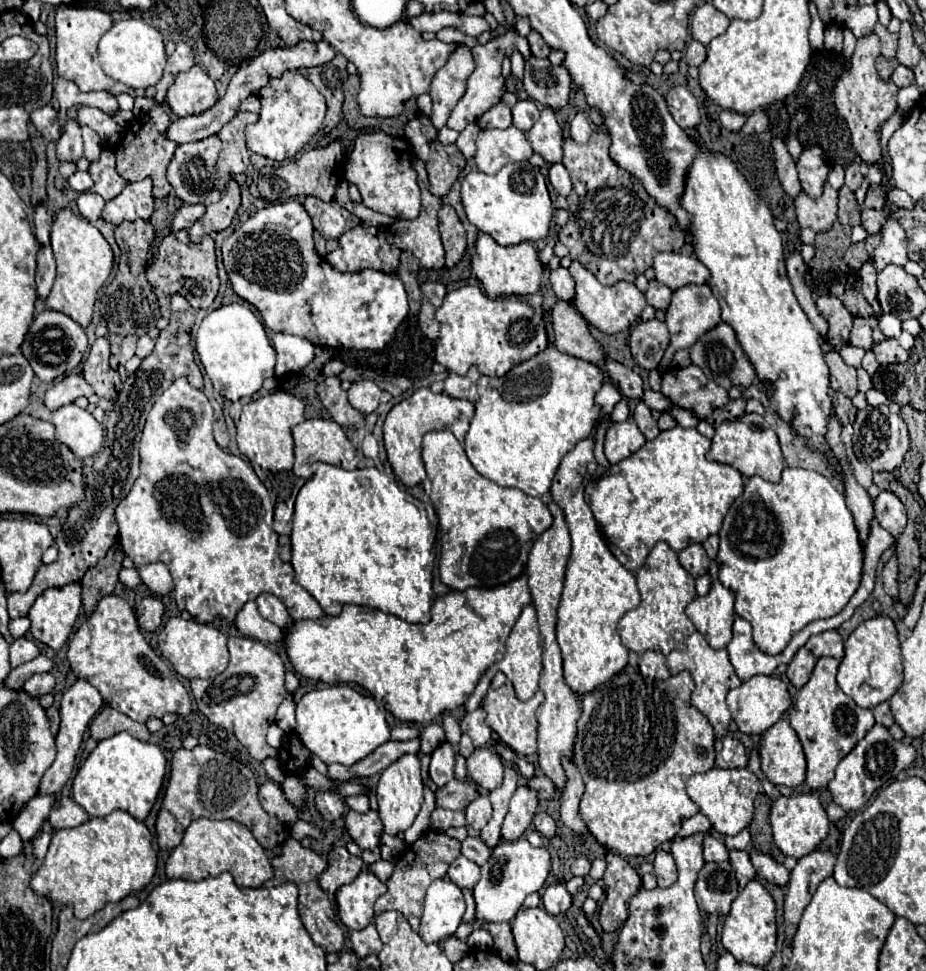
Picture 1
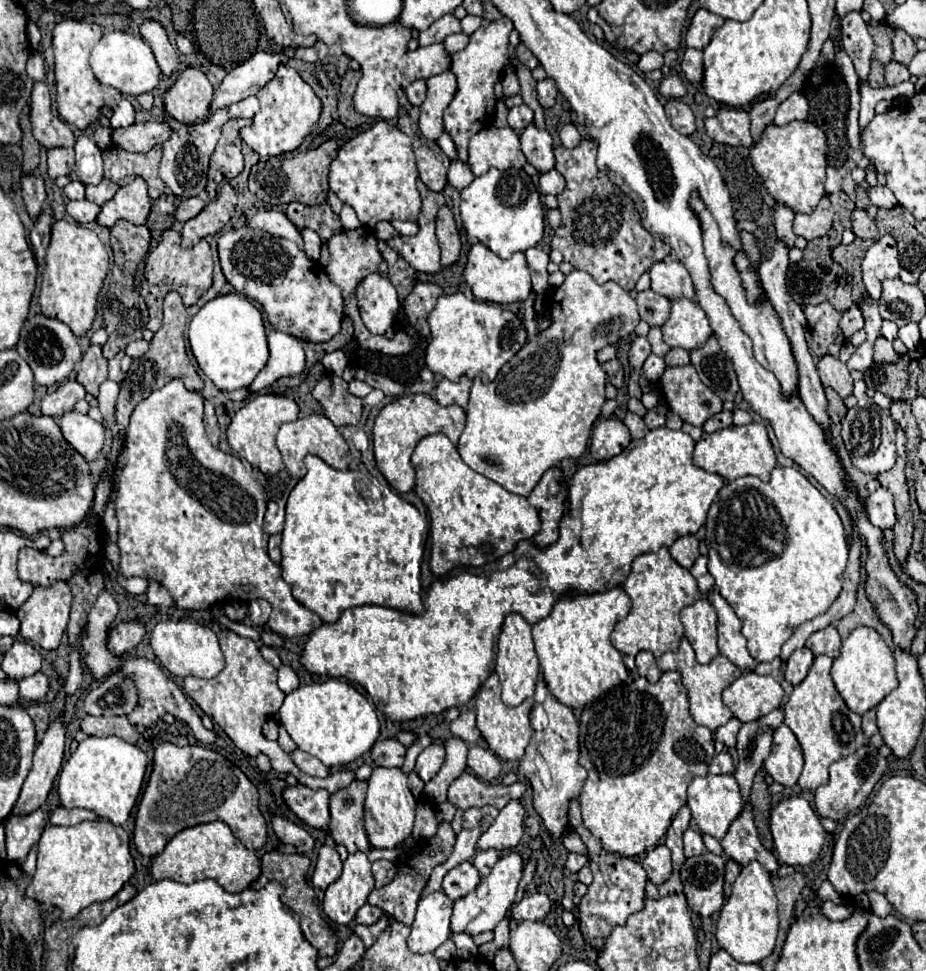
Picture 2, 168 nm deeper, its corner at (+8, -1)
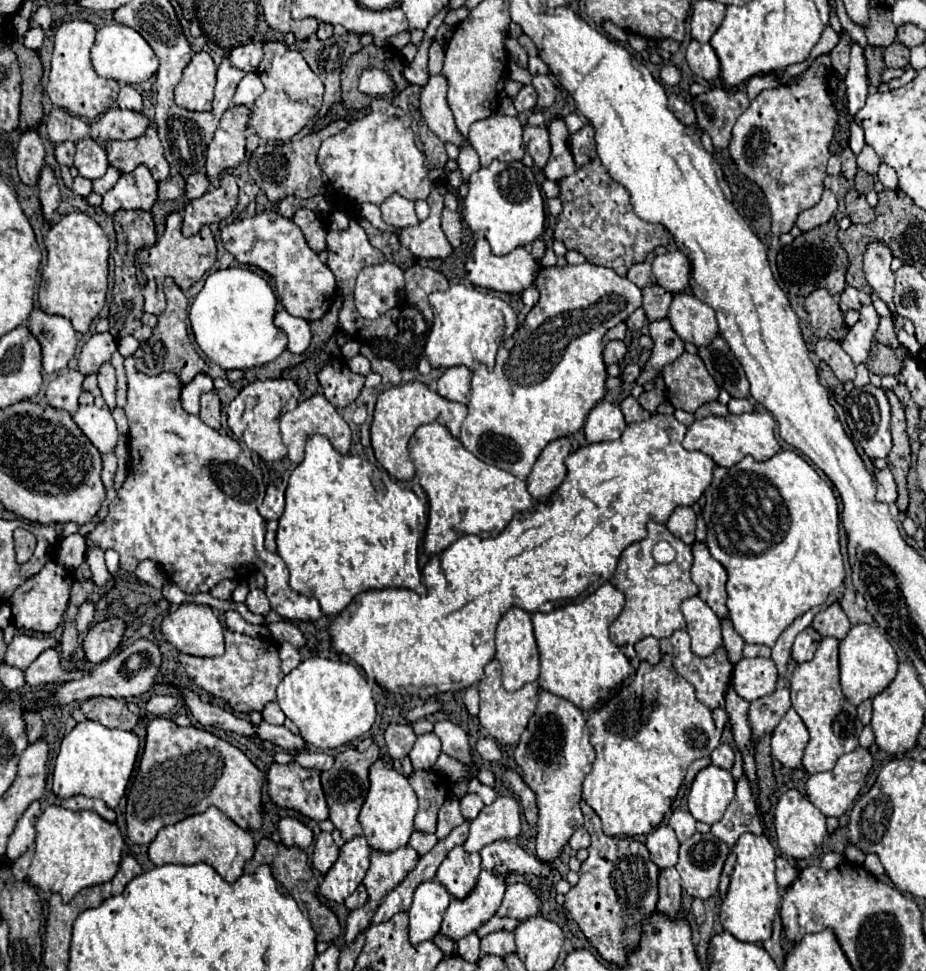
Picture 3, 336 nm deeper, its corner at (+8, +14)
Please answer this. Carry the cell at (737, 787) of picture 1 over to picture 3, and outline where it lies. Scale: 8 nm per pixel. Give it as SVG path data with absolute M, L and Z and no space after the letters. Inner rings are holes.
M708 766L700 770L688 792L690 814L706 824L714 824L734 800L734 780L728 770Z

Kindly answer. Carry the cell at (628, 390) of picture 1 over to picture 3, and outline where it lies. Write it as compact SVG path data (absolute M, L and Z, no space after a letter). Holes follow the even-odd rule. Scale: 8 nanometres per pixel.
M610 340L604 348L604 362L606 364L618 364L626 356L626 344L622 340Z

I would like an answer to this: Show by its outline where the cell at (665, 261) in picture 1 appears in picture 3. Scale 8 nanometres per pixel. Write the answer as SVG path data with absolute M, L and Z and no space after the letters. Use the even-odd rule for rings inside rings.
M678 250L656 256L652 262L652 272L656 282L672 294L684 292L690 286L690 260Z

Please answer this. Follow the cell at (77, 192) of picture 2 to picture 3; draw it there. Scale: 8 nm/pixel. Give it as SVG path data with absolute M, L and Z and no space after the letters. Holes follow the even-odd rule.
M78 176L78 178L74 178L74 184L72 184L72 192L74 192L76 196L88 198L88 196L92 194L92 182L90 182L88 178L82 178L82 176Z

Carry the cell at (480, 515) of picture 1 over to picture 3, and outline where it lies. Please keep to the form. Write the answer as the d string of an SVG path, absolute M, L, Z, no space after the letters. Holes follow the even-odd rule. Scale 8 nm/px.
M440 424L420 426L408 442L410 458L416 466L420 486L428 496L428 528L424 536L424 552L436 556L444 552L464 534L498 536L516 512L532 510L534 498L526 490L526 482L510 472L490 466L470 454Z

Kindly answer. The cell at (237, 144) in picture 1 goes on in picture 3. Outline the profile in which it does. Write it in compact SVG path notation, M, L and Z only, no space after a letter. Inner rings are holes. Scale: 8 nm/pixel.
M232 106L224 112L220 126L208 146L206 170L208 180L218 186L220 174L226 168L236 168L244 160L244 144L246 144L246 124L250 120L250 110L246 106Z

